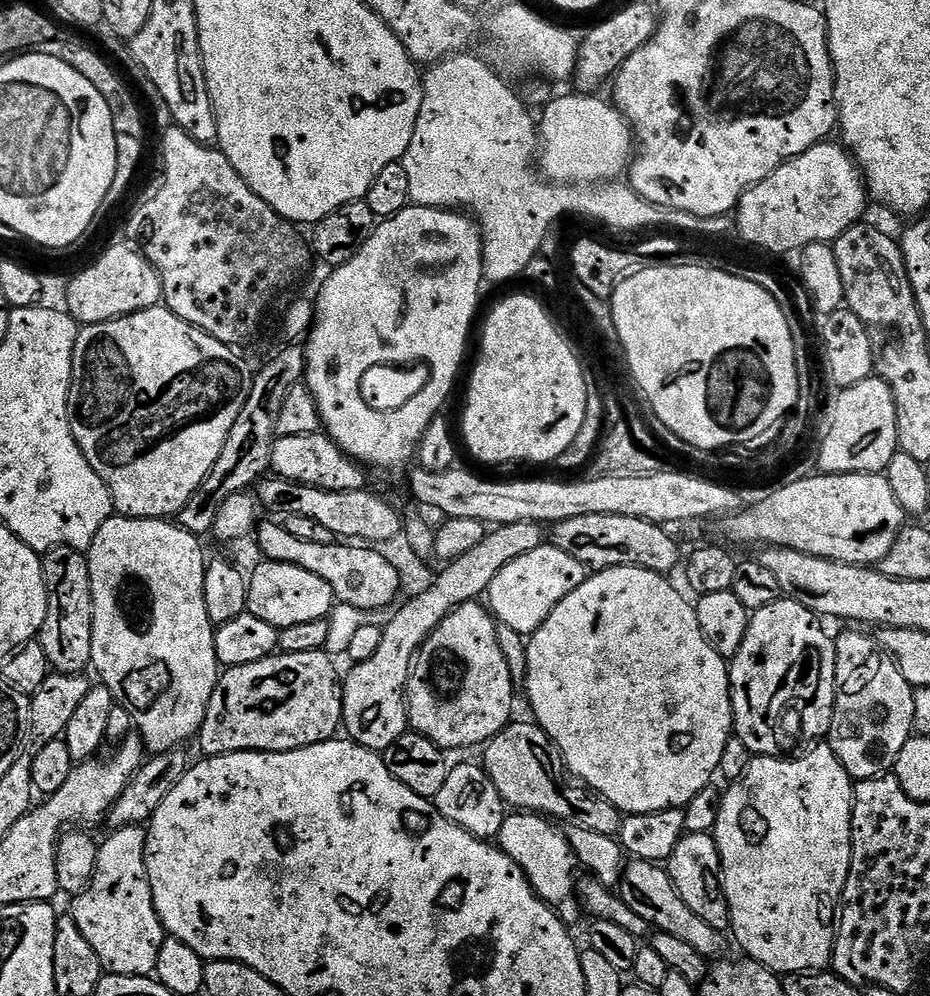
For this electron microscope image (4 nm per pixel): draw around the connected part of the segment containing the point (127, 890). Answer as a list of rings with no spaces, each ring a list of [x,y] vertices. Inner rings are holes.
[[[143,827],[118,828],[107,833],[104,844],[98,847],[98,862],[94,866],[91,882],[71,901],[70,914],[74,922],[78,922],[78,930],[90,942],[94,954],[102,962],[105,973],[114,976],[147,976],[151,977],[156,970],[158,950],[162,950],[162,942],[166,933],[158,914],[154,910],[154,898],[150,890],[150,878],[146,874],[146,838],[147,831]]]

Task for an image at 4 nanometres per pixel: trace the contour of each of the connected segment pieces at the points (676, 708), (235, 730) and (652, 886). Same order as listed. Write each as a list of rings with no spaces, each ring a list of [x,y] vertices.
[[[634,566],[593,571],[582,586],[578,586],[578,590],[566,594],[566,598],[554,606],[550,618],[546,618],[546,622],[542,622],[542,626],[527,641],[528,677],[522,684],[528,687],[528,704],[536,715],[533,716],[535,723],[554,741],[556,749],[564,756],[564,766],[569,773],[592,791],[605,796],[624,814],[661,812],[667,808],[687,809],[688,803],[713,783],[712,775],[715,777],[720,770],[722,750],[726,750],[726,742],[734,736],[729,661],[720,656],[710,642],[706,642],[702,626],[698,626],[693,601],[688,601],[668,580],[671,579],[667,575]]]
[[[327,651],[303,652],[302,654],[290,654],[289,652],[280,652],[262,658],[258,662],[250,662],[246,666],[234,666],[227,669],[221,675],[220,681],[216,683],[214,694],[210,698],[210,706],[206,710],[206,718],[202,722],[198,733],[200,748],[204,751],[205,757],[225,756],[231,752],[289,752],[298,750],[306,746],[321,744],[327,740],[333,739],[341,731],[342,721],[344,718],[344,685],[342,683],[341,673],[336,673],[336,664],[328,657]]]
[[[629,859],[624,865],[624,877],[620,879],[618,895],[634,914],[644,918],[653,929],[674,934],[674,938],[682,938],[682,942],[694,946],[694,950],[705,958],[720,958],[727,953],[724,951],[728,948],[729,937],[714,930],[714,926],[709,926],[707,922],[702,922],[702,918],[698,918],[698,914],[694,914],[694,910],[682,902],[674,882],[668,876],[667,867],[650,860]]]

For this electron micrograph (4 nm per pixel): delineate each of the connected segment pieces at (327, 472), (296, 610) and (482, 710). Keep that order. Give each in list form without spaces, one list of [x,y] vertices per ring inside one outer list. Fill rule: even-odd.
[[[323,431],[311,432],[308,436],[281,436],[275,439],[270,468],[281,480],[313,484],[316,488],[331,492],[365,491],[367,484],[364,483],[369,475],[365,465],[357,464]]]
[[[264,560],[248,576],[248,611],[275,628],[289,628],[301,622],[331,617],[332,604],[334,597],[330,586],[322,582],[322,578],[310,574],[310,570],[302,570],[302,566]]]
[[[480,602],[458,606],[430,633],[421,646],[420,653],[412,661],[412,673],[406,693],[411,731],[419,732],[445,750],[472,748],[475,744],[483,746],[493,740],[513,719],[512,687],[514,681],[510,666],[506,666],[506,658],[502,658],[502,646],[498,646],[496,617]]]

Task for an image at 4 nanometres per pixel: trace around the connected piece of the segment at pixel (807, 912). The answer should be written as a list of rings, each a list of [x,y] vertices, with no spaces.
[[[820,742],[811,750],[795,758],[778,756],[757,756],[750,762],[746,774],[740,780],[733,780],[727,785],[720,798],[720,809],[716,811],[714,835],[720,855],[720,875],[724,877],[724,893],[728,903],[730,932],[744,947],[743,955],[756,960],[762,966],[777,974],[789,972],[819,972],[827,969],[832,962],[832,948],[836,944],[838,920],[838,901],[846,886],[852,857],[852,786],[853,779],[848,771],[838,762],[836,755],[827,743]]]

